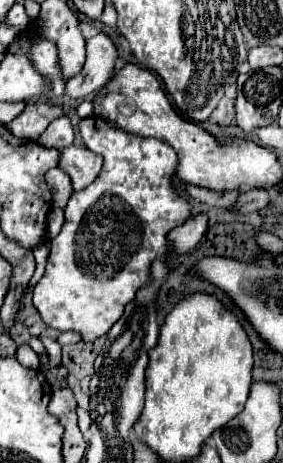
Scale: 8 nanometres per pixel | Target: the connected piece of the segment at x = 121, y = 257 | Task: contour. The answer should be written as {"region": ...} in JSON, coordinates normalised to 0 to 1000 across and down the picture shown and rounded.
{"region":[[[339,251],[283,263],[283,289],[304,320],[367,337],[367,363],[332,397],[247,423],[226,454],[226,488],[177,531],[163,592],[113,635],[120,661],[163,704],[212,717],[276,717],[290,739],[332,739],[396,708],[396,700],[431,683],[438,661],[473,648],[481,626],[523,605],[537,562],[587,549],[587,505],[615,488],[636,488],[678,462],[678,454],[664,428],[622,410],[608,393],[629,341],[587,307],[424,285],[410,272]]]}

